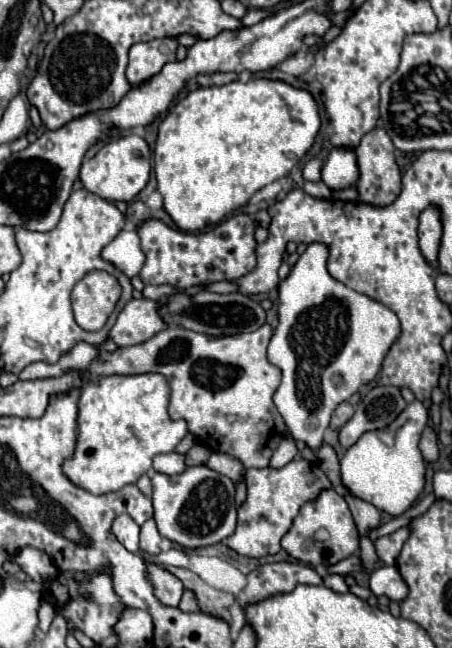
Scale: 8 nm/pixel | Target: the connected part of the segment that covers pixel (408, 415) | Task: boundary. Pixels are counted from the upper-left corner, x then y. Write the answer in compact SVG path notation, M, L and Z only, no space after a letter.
M414 400L390 426L362 434L362 438L352 448L348 448L348 452L340 460L342 486L352 496L374 504L378 510L384 510L392 516L404 514L422 494L426 484L426 466L418 450L420 434L426 424L428 410L420 400Z

